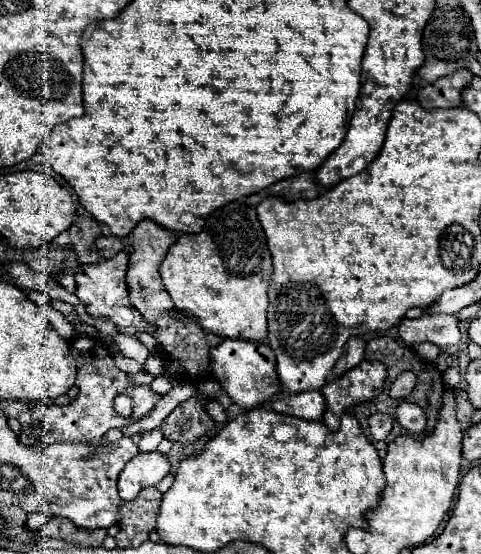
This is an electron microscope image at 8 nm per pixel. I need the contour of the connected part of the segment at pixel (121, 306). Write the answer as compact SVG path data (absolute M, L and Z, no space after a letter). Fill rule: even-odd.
M120 251L112 259L106 259L96 265L82 265L76 273L76 295L86 307L86 313L92 317L106 317L110 319L118 333L124 335L136 335L138 331L148 331L152 333L154 327L140 317L140 313L130 305L128 299L128 287L126 287L126 269L128 269L128 253Z

